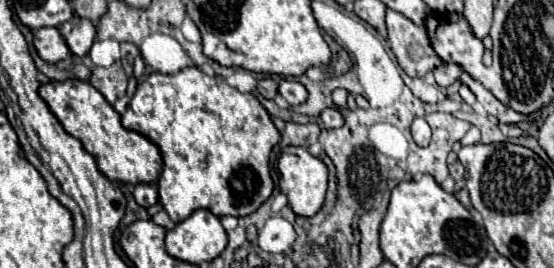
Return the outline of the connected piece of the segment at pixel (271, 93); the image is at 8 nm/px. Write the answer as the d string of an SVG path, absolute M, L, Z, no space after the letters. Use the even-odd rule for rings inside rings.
M271 78L257 80L257 90L259 90L261 96L265 96L265 98L275 98L275 96L277 96L277 84L275 84Z

